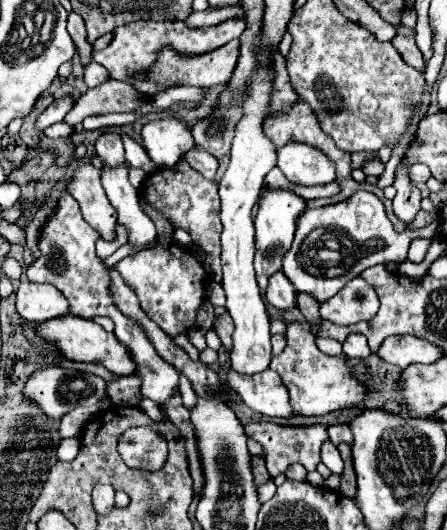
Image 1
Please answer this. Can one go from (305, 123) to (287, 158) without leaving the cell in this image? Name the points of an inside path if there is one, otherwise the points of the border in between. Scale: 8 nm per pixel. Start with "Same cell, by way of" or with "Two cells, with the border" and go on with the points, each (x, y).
Two cells, with the border (277, 149), (287, 146), (292, 142), (315, 146), (332, 160), (333, 165), (336, 167), (336, 181)

